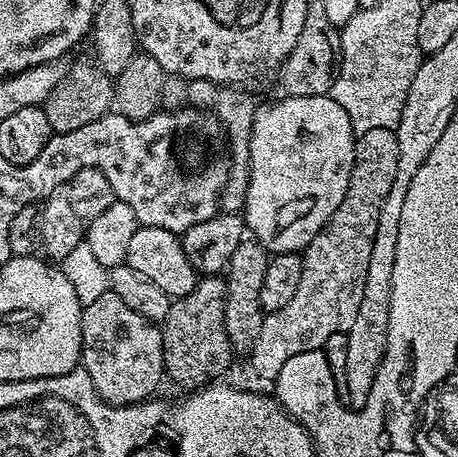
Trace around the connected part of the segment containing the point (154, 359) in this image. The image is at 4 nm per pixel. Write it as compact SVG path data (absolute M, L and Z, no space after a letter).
M112 290L80 311L82 324L82 368L90 376L100 399L112 406L146 402L165 381L164 336L157 323L134 312Z

